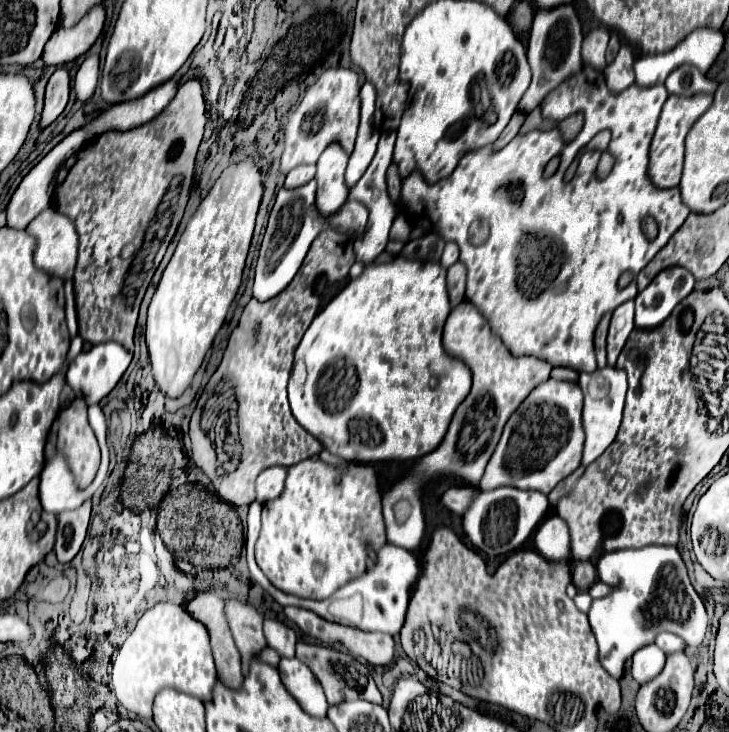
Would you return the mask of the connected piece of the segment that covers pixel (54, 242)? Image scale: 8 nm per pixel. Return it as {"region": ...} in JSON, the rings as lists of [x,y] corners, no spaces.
{"region":[[[47,208],[29,222],[27,232],[37,240],[37,248],[33,254],[35,266],[39,270],[47,272],[49,276],[57,276],[63,280],[73,278],[73,270],[75,270],[75,262],[77,262],[77,246],[79,246],[79,236],[77,236],[73,222],[65,214],[57,212],[55,208]]]}

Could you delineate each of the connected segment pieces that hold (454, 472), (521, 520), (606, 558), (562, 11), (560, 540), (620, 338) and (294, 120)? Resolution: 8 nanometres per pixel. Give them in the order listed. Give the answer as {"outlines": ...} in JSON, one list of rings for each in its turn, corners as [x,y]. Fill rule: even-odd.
{"outlines":[[[[461,302],[451,310],[445,332],[443,348],[449,356],[465,362],[473,374],[473,390],[459,404],[449,424],[449,430],[443,442],[429,454],[421,456],[415,466],[399,482],[389,486],[383,492],[383,514],[389,534],[389,542],[405,546],[407,550],[417,552],[425,538],[425,514],[423,514],[423,488],[435,476],[455,476],[467,484],[479,484],[487,462],[491,460],[503,428],[509,416],[517,410],[523,398],[541,382],[549,378],[551,366],[537,358],[515,358],[501,338],[497,338],[487,320],[477,312],[469,302]]],[[[495,488],[489,492],[481,492],[473,506],[463,516],[463,530],[475,548],[485,552],[487,556],[501,556],[515,552],[537,528],[541,518],[549,508],[549,500],[543,492],[519,490],[519,488]],[[493,504],[493,516],[489,516],[489,508]]],[[[647,546],[647,548],[631,548],[631,550],[615,550],[607,552],[597,562],[597,574],[599,580],[605,584],[611,584],[615,590],[607,594],[605,598],[593,600],[589,610],[589,624],[593,628],[593,634],[599,644],[599,660],[605,666],[613,678],[623,676],[625,662],[645,644],[655,642],[655,636],[663,630],[679,634],[683,638],[691,636],[691,612],[705,612],[705,606],[701,604],[697,592],[693,586],[687,584],[687,568],[681,560],[681,554],[675,546]]],[[[559,4],[555,8],[541,8],[535,14],[531,36],[529,36],[529,48],[527,58],[533,72],[533,82],[525,96],[519,102],[519,110],[531,112],[535,106],[543,102],[543,98],[555,90],[559,84],[563,84],[569,76],[583,70],[583,58],[581,58],[581,46],[583,46],[583,30],[577,16],[577,10],[573,4]]],[[[549,516],[539,524],[537,550],[547,560],[569,558],[569,530],[565,520],[559,516]]],[[[627,300],[619,308],[615,308],[615,312],[613,312],[611,326],[609,326],[609,336],[607,336],[607,364],[609,366],[615,366],[617,356],[621,352],[627,336],[635,328],[635,324],[633,324],[633,308],[635,308],[635,302]]],[[[329,68],[315,84],[305,90],[299,104],[291,108],[289,120],[285,124],[285,150],[281,156],[281,172],[287,174],[299,164],[315,164],[319,154],[329,146],[329,142],[355,144],[355,132],[359,128],[359,84],[357,72],[353,68]]]]}

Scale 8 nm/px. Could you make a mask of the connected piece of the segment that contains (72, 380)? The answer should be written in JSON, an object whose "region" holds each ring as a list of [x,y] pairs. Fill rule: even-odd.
{"region":[[[103,342],[103,344],[97,344],[93,346],[91,350],[87,352],[81,352],[75,362],[69,366],[69,386],[79,394],[83,396],[89,406],[91,404],[97,404],[101,402],[113,388],[115,384],[121,380],[123,372],[127,370],[127,366],[131,364],[131,354],[117,342]]]}

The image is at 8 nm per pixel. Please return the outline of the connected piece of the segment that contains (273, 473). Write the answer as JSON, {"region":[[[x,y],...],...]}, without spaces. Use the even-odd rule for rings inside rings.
{"region":[[[269,466],[263,470],[257,478],[257,502],[265,504],[269,500],[275,500],[285,488],[287,472],[289,466]]]}

